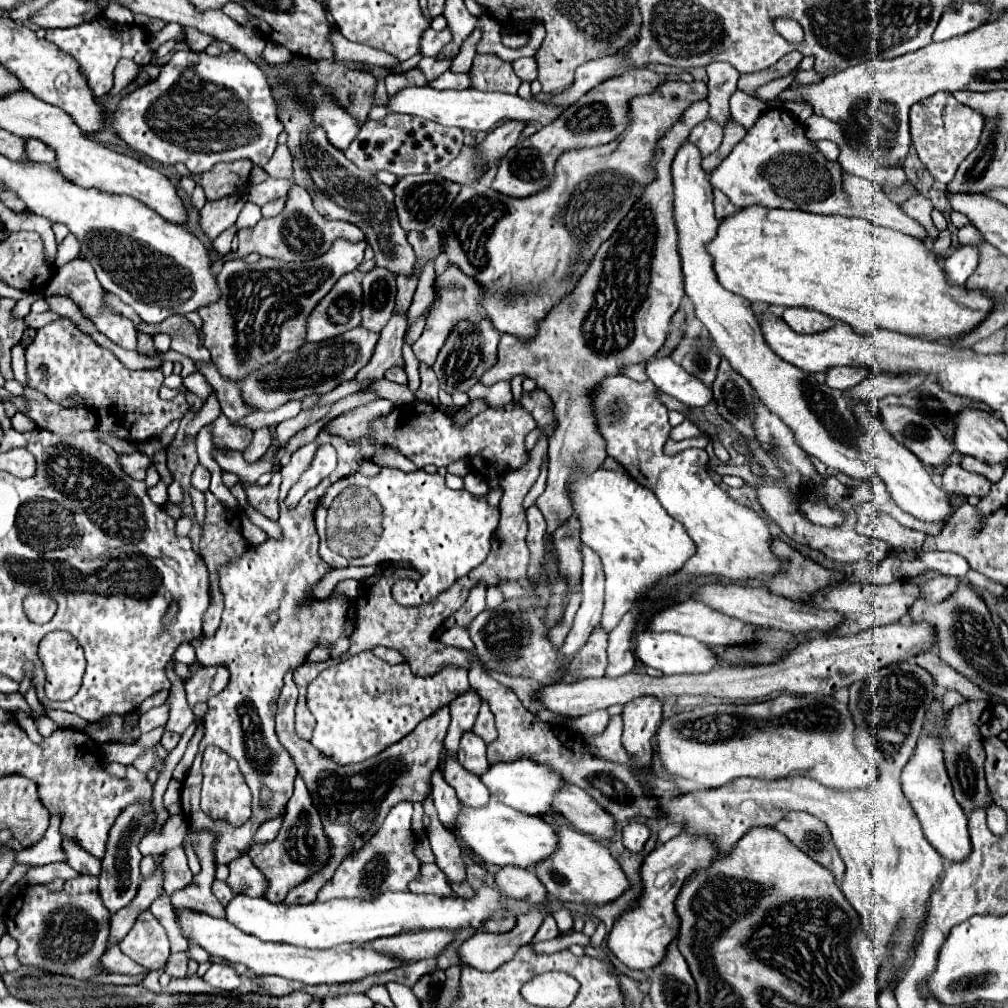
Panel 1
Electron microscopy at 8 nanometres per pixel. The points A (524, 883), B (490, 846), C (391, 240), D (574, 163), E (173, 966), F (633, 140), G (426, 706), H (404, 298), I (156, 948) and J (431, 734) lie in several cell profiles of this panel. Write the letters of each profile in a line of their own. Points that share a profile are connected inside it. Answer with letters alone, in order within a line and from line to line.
A
B
C
D F
E
G
H
I
J

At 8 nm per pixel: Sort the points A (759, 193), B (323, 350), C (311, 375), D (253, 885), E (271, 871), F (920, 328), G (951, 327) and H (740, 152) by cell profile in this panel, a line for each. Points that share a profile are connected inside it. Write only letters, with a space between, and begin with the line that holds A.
A H
B C
D
E
F G

